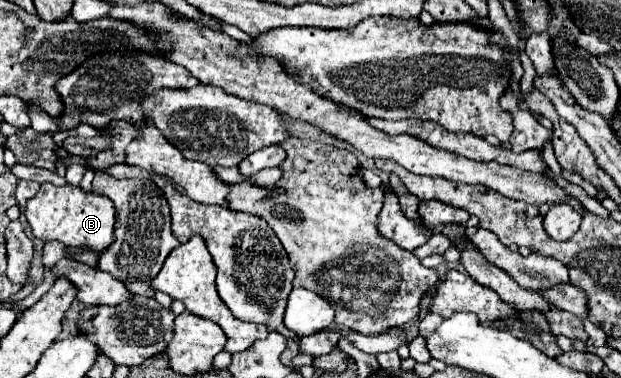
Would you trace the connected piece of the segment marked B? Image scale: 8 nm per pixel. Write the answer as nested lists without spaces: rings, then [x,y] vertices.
[[[51,182],[41,184],[37,196],[27,202],[25,216],[31,224],[35,238],[49,242],[59,240],[65,246],[89,246],[97,252],[105,250],[113,242],[113,224],[115,224],[115,206],[107,196],[85,192],[81,186],[65,184],[55,186]]]

